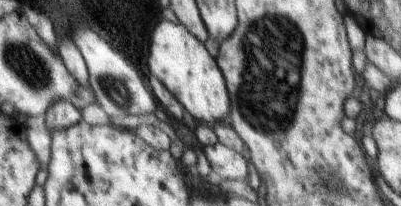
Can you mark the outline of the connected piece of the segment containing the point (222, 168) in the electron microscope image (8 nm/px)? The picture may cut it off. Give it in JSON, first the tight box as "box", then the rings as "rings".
{"box":[203,142,248,180],"rings":[[[216,142],[203,149],[208,163],[210,163],[212,176],[218,180],[245,179],[248,178],[246,166],[248,157],[246,154],[238,153],[226,144]]]}

